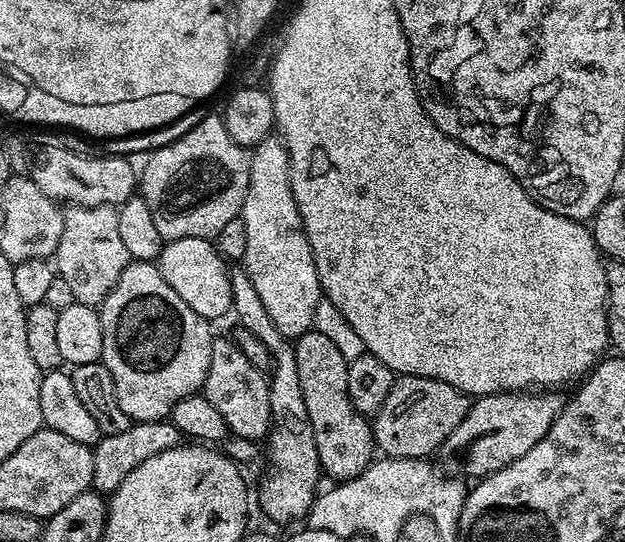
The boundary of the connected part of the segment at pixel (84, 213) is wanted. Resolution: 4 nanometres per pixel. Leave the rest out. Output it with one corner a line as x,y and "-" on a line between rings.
68,206
63,211
63,232
53,256
53,266
58,278
71,288
75,302
98,308
117,285
129,256
121,241
117,225
118,210
113,207

